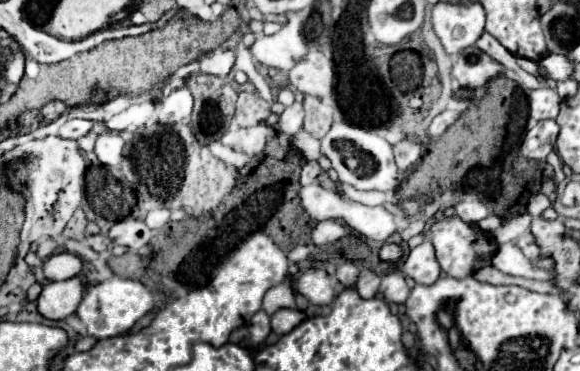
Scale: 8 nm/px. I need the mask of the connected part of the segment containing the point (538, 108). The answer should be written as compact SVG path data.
M539 87L537 91L533 91L533 103L529 99L529 115L531 119L555 119L559 115L563 99L559 97L559 93L555 89L547 89L547 87Z

